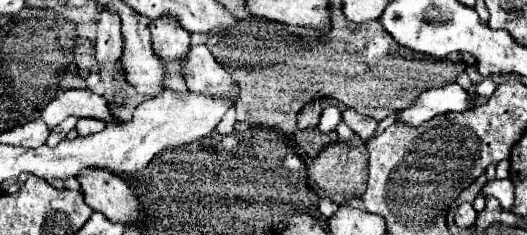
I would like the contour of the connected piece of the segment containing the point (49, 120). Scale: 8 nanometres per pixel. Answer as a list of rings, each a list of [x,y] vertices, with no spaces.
[[[65,90],[61,94],[57,94],[43,110],[41,110],[41,118],[49,128],[55,128],[61,120],[65,120],[67,116],[89,116],[89,118],[99,118],[105,122],[117,122],[113,118],[113,114],[109,112],[109,106],[105,102],[103,96],[91,92],[91,90]]]

